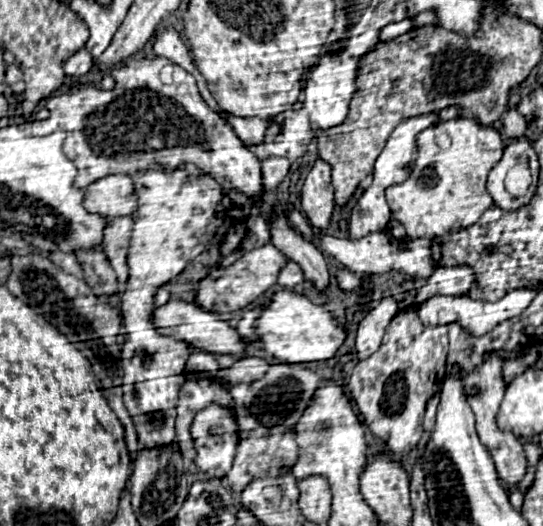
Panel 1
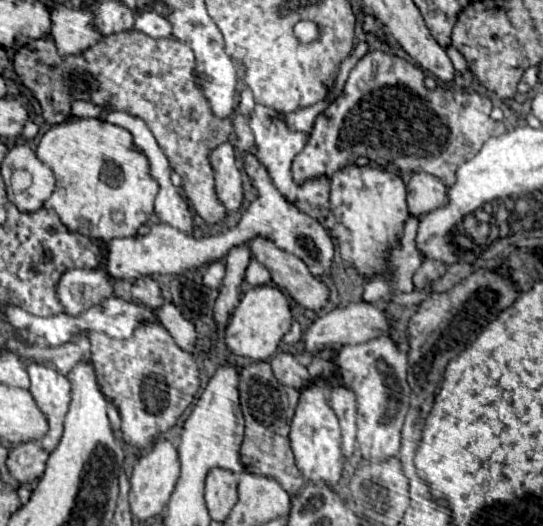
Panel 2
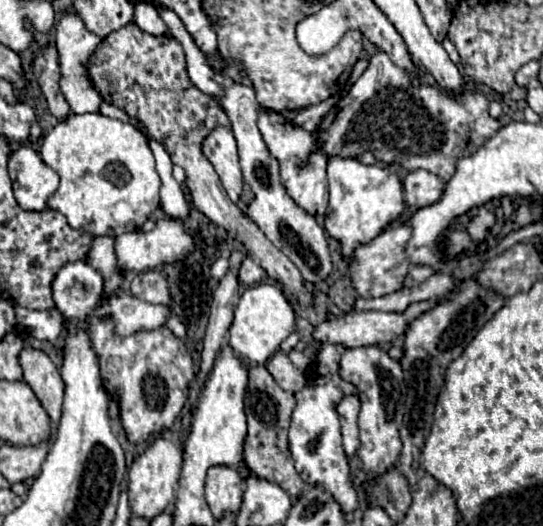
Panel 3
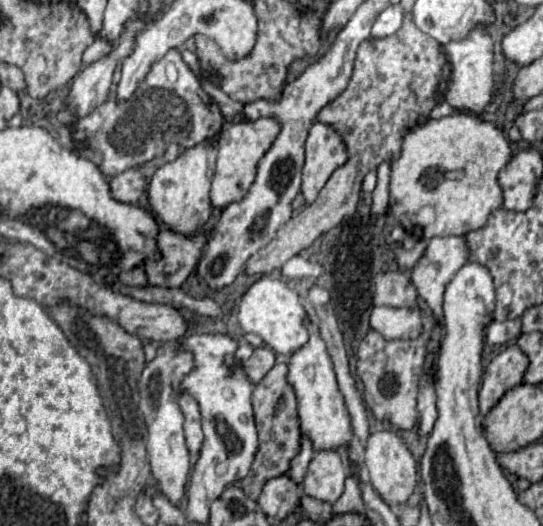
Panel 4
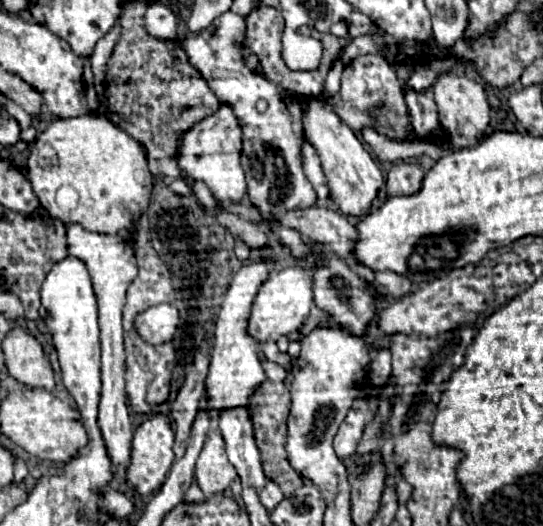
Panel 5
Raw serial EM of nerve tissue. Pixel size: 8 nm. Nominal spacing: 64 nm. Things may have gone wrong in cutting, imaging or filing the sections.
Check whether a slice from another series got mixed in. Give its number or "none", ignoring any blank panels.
none

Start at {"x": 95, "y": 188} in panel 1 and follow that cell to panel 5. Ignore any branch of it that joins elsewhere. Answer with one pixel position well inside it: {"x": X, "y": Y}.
{"x": 406, "y": 179}

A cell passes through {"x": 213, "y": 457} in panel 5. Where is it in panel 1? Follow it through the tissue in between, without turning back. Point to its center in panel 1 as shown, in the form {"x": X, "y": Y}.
{"x": 314, "y": 498}

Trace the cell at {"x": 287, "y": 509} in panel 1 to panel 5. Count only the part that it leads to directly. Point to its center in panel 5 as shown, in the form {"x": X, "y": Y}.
{"x": 271, "y": 496}

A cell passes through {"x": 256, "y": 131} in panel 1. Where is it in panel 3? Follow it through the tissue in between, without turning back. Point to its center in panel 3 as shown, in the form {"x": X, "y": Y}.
{"x": 309, "y": 119}

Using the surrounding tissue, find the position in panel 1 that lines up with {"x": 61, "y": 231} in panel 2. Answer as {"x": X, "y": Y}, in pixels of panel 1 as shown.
{"x": 478, "y": 229}

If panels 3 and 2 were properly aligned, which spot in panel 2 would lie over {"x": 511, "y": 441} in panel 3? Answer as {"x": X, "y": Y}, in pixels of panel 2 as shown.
{"x": 509, "y": 445}

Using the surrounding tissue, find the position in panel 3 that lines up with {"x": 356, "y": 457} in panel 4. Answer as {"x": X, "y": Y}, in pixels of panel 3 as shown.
{"x": 189, "y": 463}

